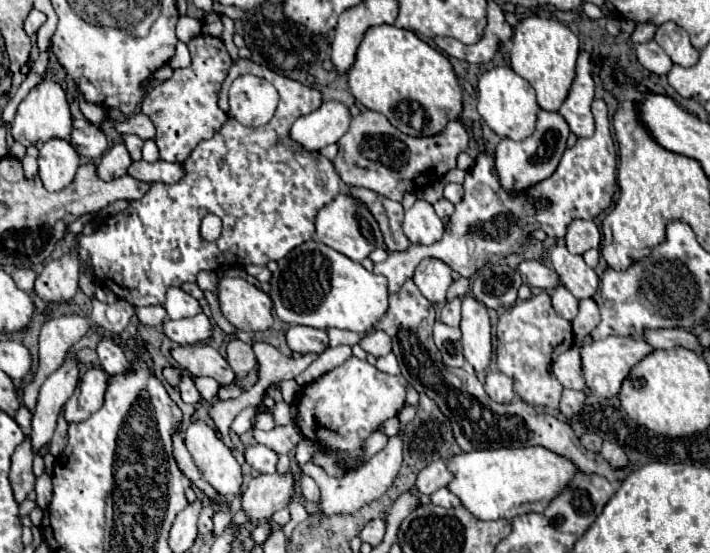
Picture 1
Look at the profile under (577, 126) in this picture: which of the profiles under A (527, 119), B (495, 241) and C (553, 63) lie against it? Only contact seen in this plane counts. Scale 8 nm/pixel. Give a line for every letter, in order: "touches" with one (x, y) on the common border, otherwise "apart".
A: apart
B: touches (593, 121)
C: touches (572, 81)

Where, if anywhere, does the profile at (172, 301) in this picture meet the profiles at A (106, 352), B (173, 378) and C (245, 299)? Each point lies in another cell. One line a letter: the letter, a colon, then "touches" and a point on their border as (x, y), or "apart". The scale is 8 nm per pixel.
A: apart
B: apart
C: apart

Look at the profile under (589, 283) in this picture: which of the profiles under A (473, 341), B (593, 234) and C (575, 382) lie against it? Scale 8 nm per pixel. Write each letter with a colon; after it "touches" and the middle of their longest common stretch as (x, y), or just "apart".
A: apart
B: touches (571, 252)
C: apart

